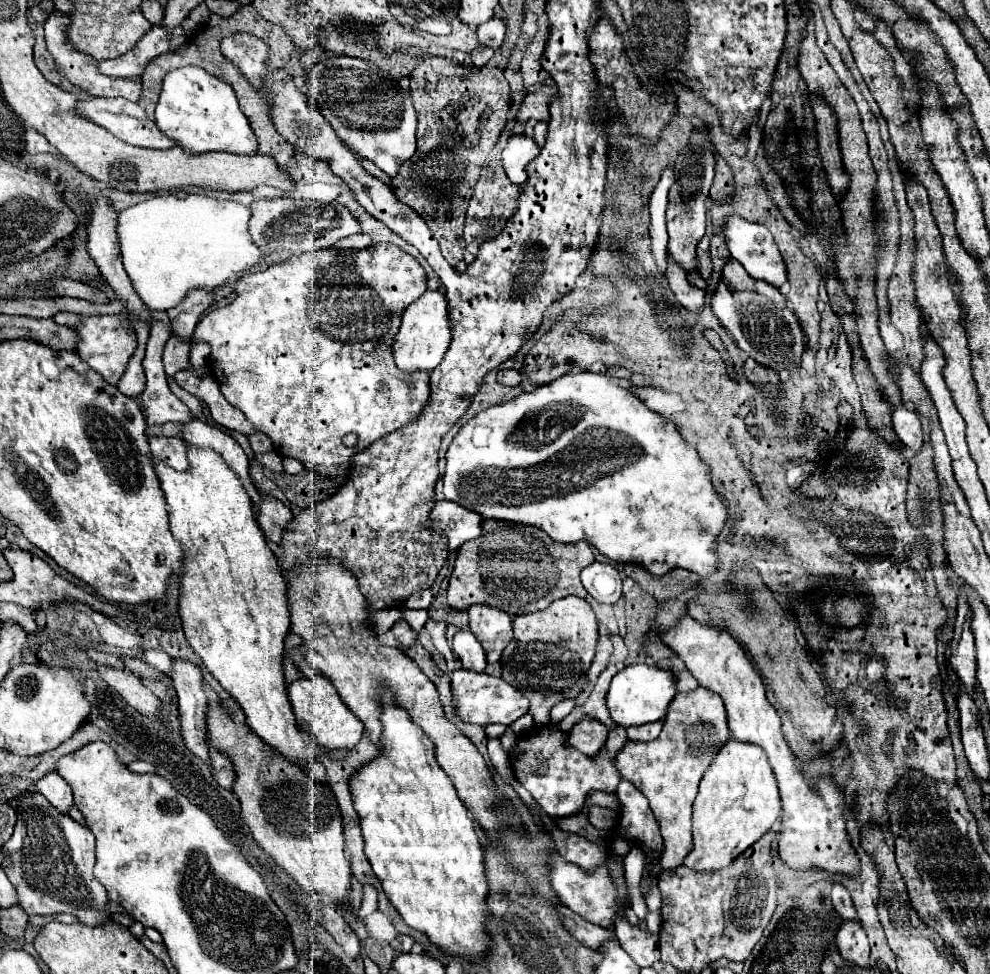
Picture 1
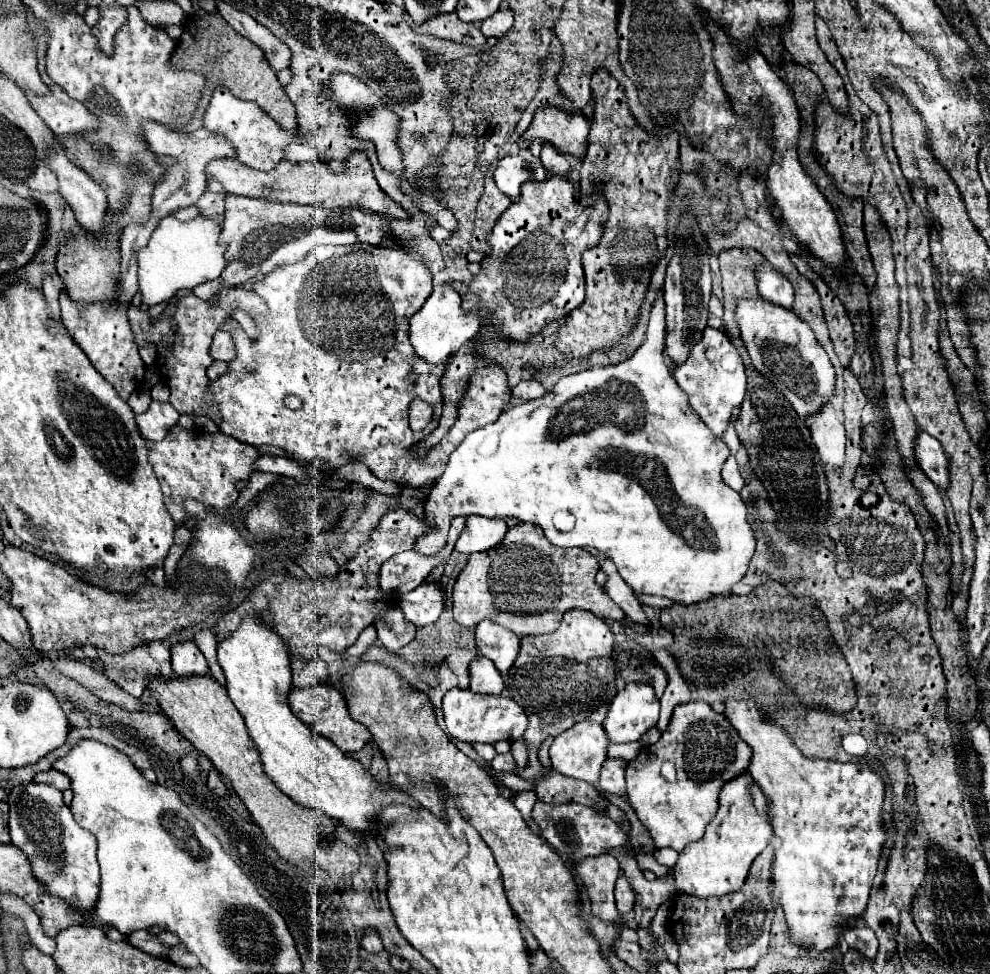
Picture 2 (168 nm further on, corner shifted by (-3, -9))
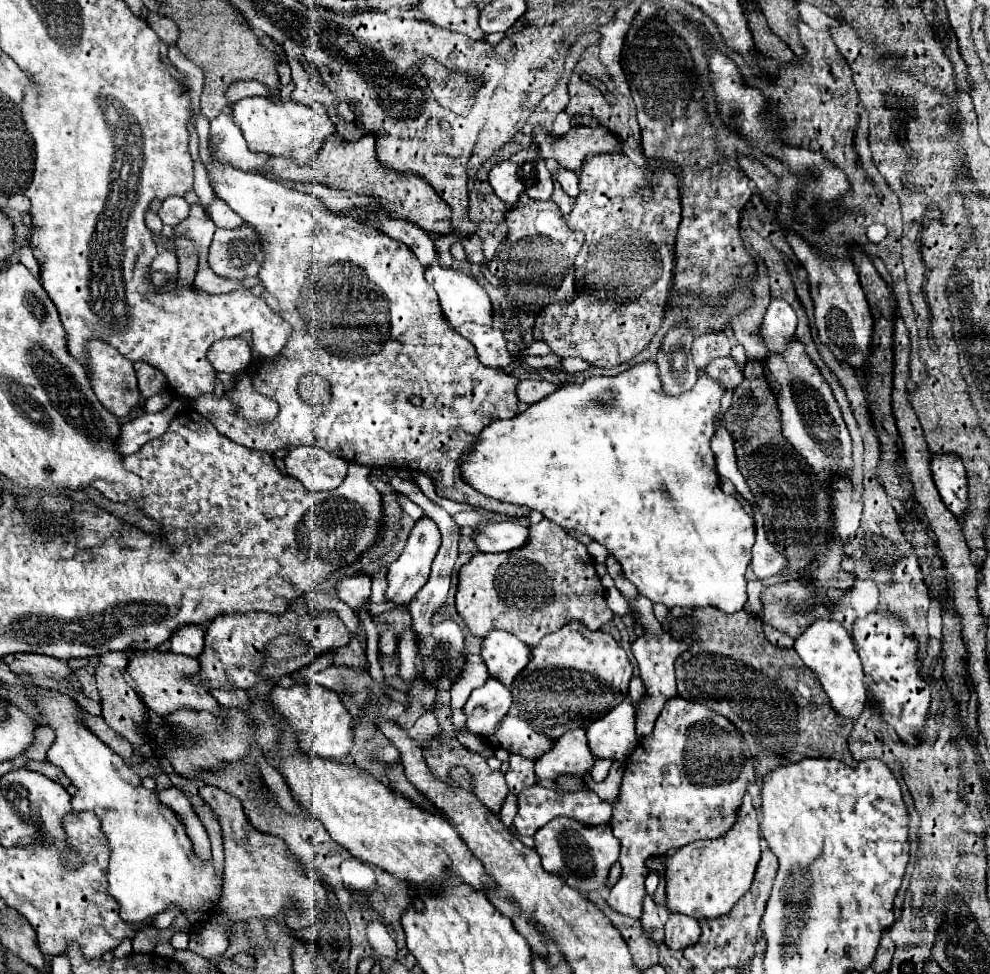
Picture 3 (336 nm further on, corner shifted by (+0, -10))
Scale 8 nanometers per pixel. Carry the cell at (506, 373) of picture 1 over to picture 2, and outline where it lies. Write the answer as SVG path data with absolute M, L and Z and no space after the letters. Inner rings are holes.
M529 380L529 382L519 382L515 388L513 388L513 396L517 398L523 398L523 400L533 400L533 398L539 398L543 396L547 390L543 388L543 384L539 384L537 380Z

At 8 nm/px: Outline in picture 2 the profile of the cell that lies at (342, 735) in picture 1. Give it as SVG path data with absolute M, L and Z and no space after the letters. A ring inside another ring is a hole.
M323 682L313 684L309 688L291 688L287 702L289 702L289 708L293 710L293 714L299 716L317 736L323 736L323 738L331 740L345 754L353 754L353 752L361 750L371 740L369 730L363 724L357 724L349 716L345 696L339 690L329 688Z

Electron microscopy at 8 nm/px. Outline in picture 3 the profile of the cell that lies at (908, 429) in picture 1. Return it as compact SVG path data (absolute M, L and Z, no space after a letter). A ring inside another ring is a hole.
M932 453L930 469L944 505L956 517L962 517L966 509L966 471L962 459L954 453Z

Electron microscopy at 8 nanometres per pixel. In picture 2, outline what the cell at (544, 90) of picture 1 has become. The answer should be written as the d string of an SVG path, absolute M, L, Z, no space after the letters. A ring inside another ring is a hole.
M545 106L535 112L535 118L525 132L527 140L543 140L553 144L561 154L585 158L589 120L583 114L567 114L559 108Z

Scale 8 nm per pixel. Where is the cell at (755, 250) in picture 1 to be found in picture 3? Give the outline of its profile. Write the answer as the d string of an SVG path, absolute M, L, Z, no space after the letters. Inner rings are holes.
M772 299L762 323L762 337L770 351L782 351L782 347L794 337L796 313L790 303Z

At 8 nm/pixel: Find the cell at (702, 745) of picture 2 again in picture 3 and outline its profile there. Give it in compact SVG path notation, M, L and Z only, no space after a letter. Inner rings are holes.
M678 697L666 701L666 707L656 719L652 735L639 740L626 762L620 797L610 823L614 835L622 843L618 859L622 865L622 875L608 891L608 905L626 917L638 919L642 915L642 899L646 895L642 887L644 861L652 855L664 855L670 849L680 849L698 839L724 835L736 821L736 809L742 801L742 795L746 793L748 785L756 781L756 775L750 749L736 725L698 701Z

